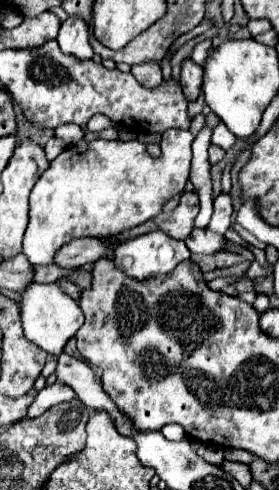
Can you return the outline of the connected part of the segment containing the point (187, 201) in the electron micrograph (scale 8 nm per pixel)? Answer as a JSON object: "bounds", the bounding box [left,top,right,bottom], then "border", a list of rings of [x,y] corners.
{"bounds":[112,192,198,242],"border":[[[184,192],[180,196],[178,206],[168,212],[168,214],[160,214],[120,236],[114,236],[112,242],[122,242],[128,238],[136,238],[140,234],[152,232],[152,230],[164,230],[168,236],[176,238],[176,240],[186,240],[190,236],[190,232],[194,230],[194,218],[198,214],[198,194],[196,192]]]}

